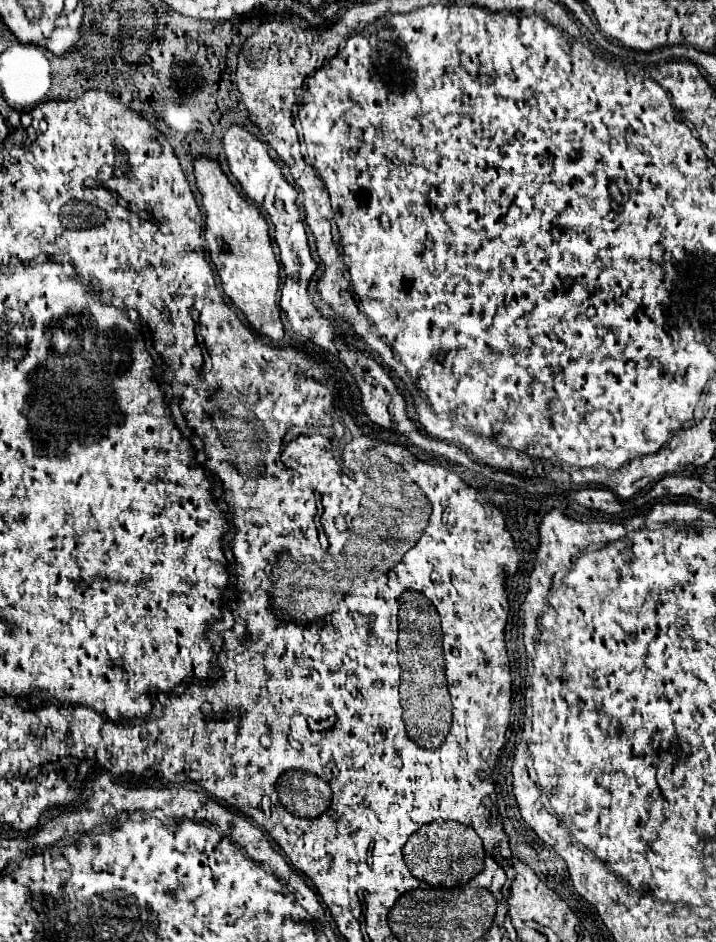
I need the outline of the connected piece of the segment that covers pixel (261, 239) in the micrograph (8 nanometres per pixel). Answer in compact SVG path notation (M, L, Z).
M198 156L194 164L194 174L206 210L204 238L208 242L210 260L222 280L224 294L240 312L246 314L250 326L260 336L268 336L272 342L280 342L284 338L280 310L276 304L280 266L272 250L264 216L254 204L246 202L246 198L230 184L218 162L206 156Z

